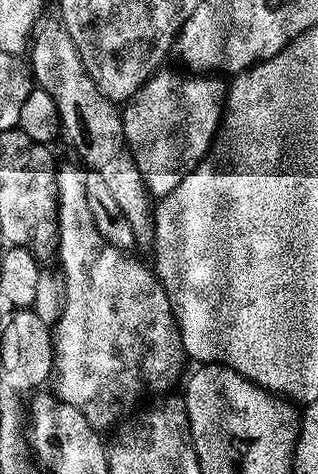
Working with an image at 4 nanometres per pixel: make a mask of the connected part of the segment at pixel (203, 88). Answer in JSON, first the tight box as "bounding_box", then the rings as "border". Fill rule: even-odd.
{"bounding_box":[123,69,226,197],"border":[[[161,69],[148,78],[133,99],[123,104],[124,132],[134,161],[153,197],[168,195],[203,163],[224,118],[226,83],[212,73],[183,73]]]}

